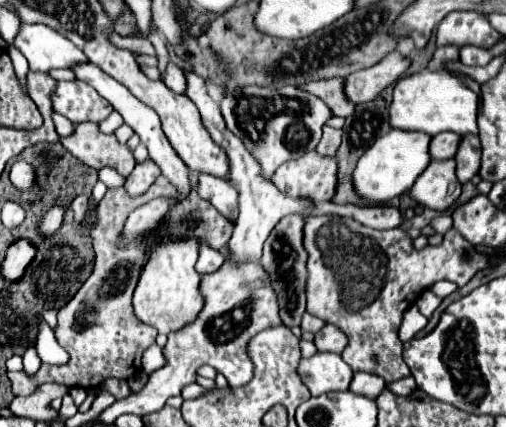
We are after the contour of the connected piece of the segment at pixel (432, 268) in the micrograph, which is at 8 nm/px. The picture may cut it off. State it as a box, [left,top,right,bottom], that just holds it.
[304,215,488,383]

